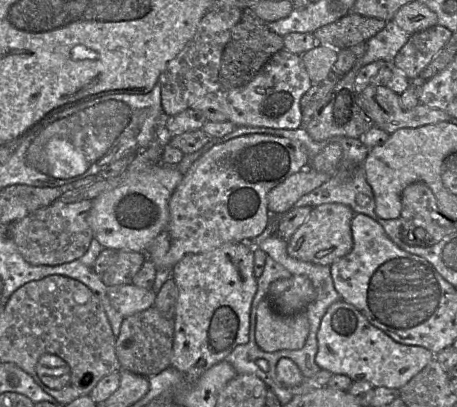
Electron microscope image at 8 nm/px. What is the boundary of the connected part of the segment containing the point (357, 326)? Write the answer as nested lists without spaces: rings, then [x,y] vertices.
[[[342,299],[332,303],[321,319],[317,343],[315,362],[321,369],[333,375],[346,375],[353,382],[367,382],[374,388],[399,390],[435,358],[435,354],[424,347],[395,342]]]

